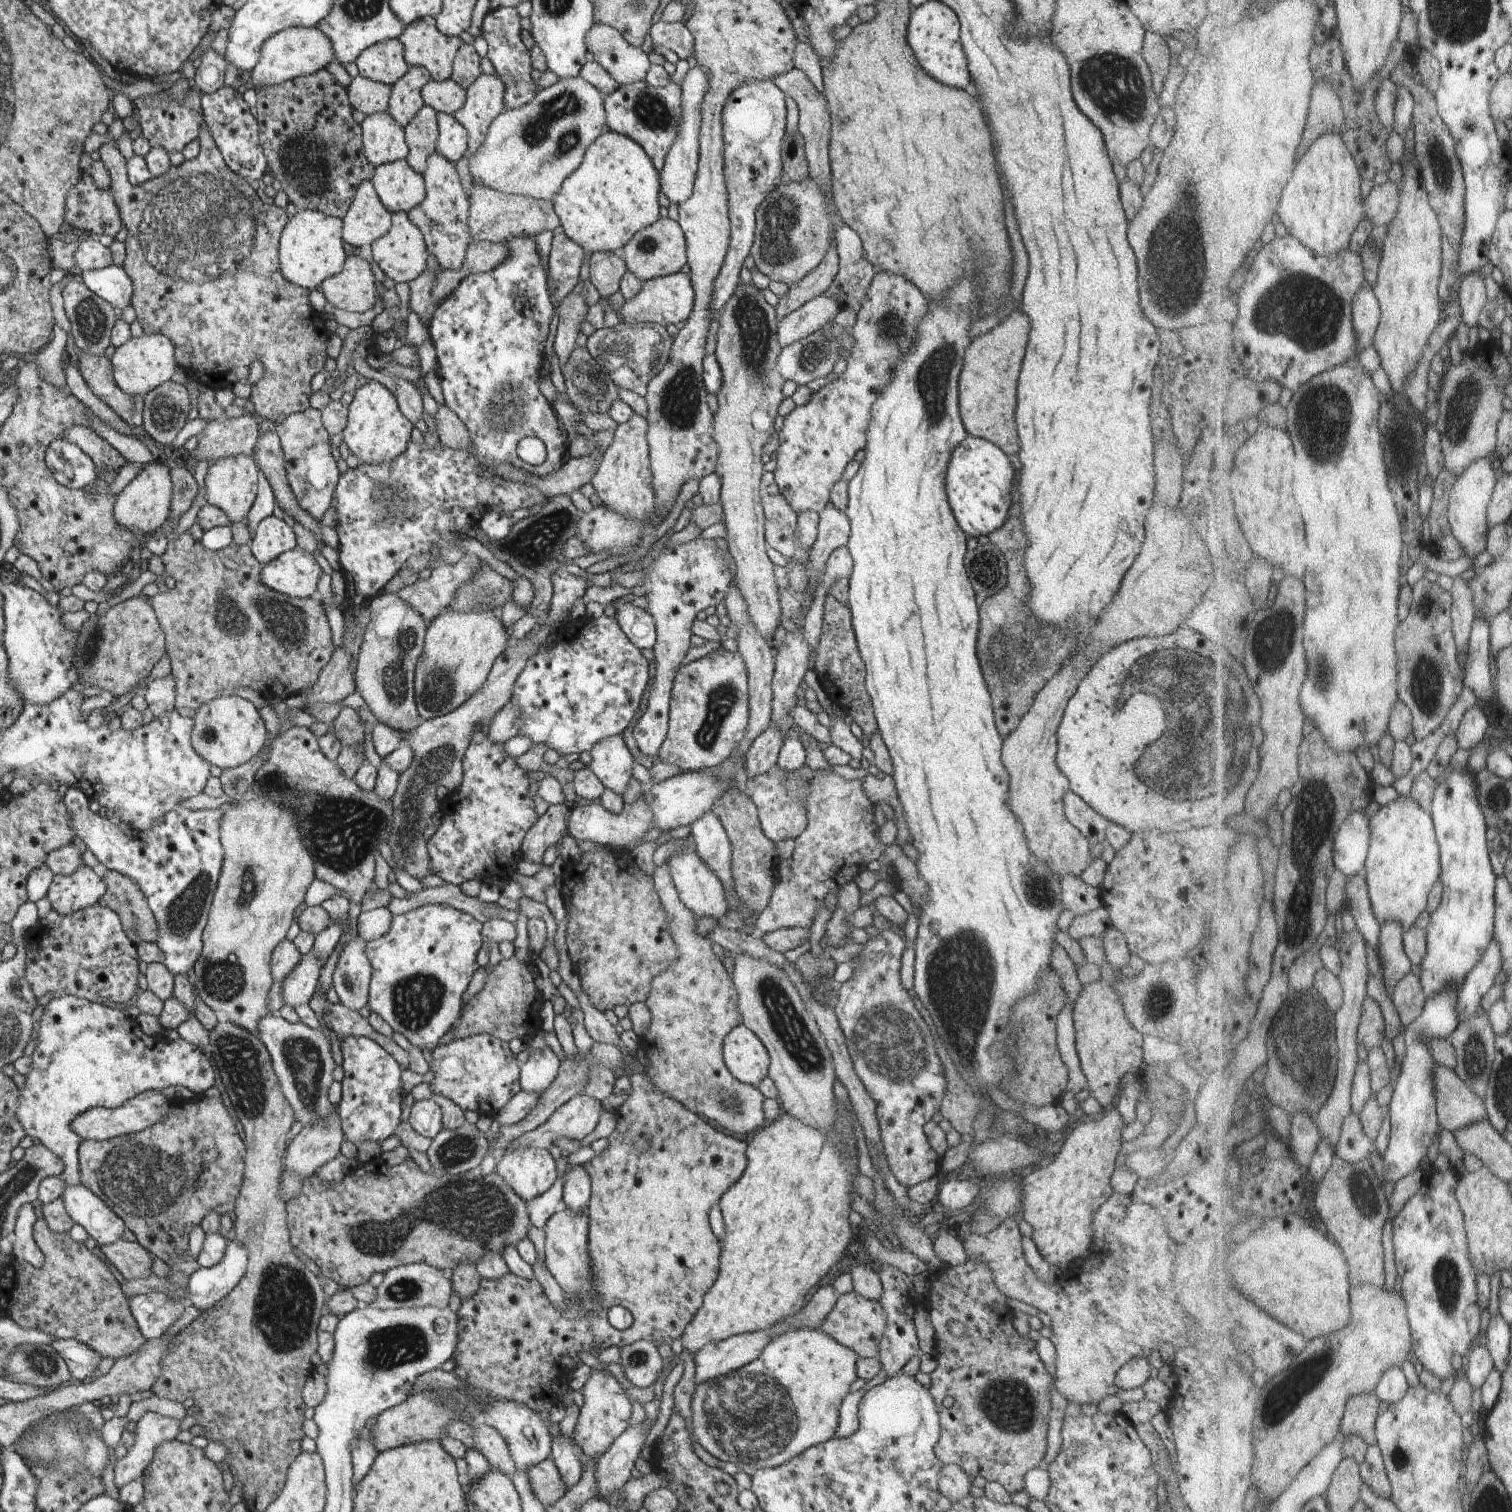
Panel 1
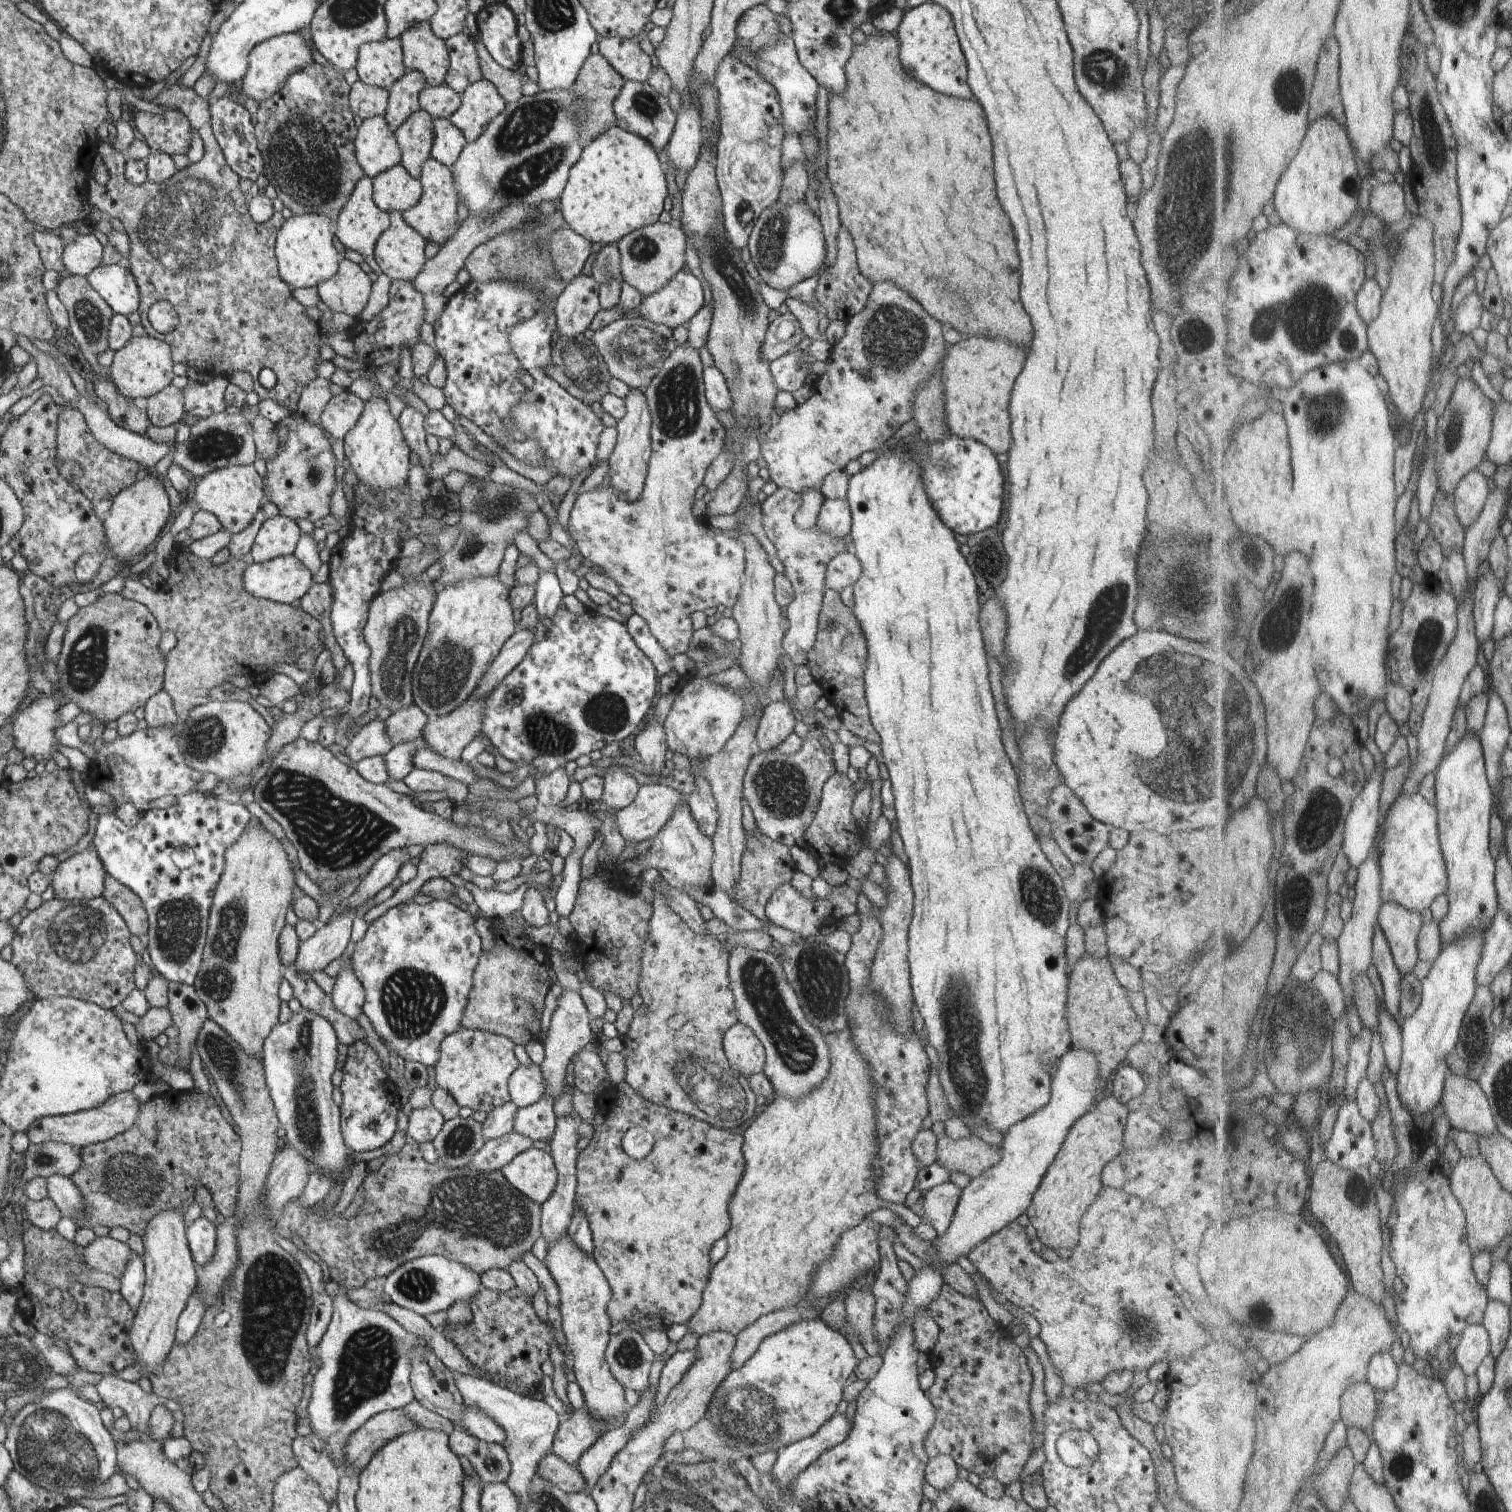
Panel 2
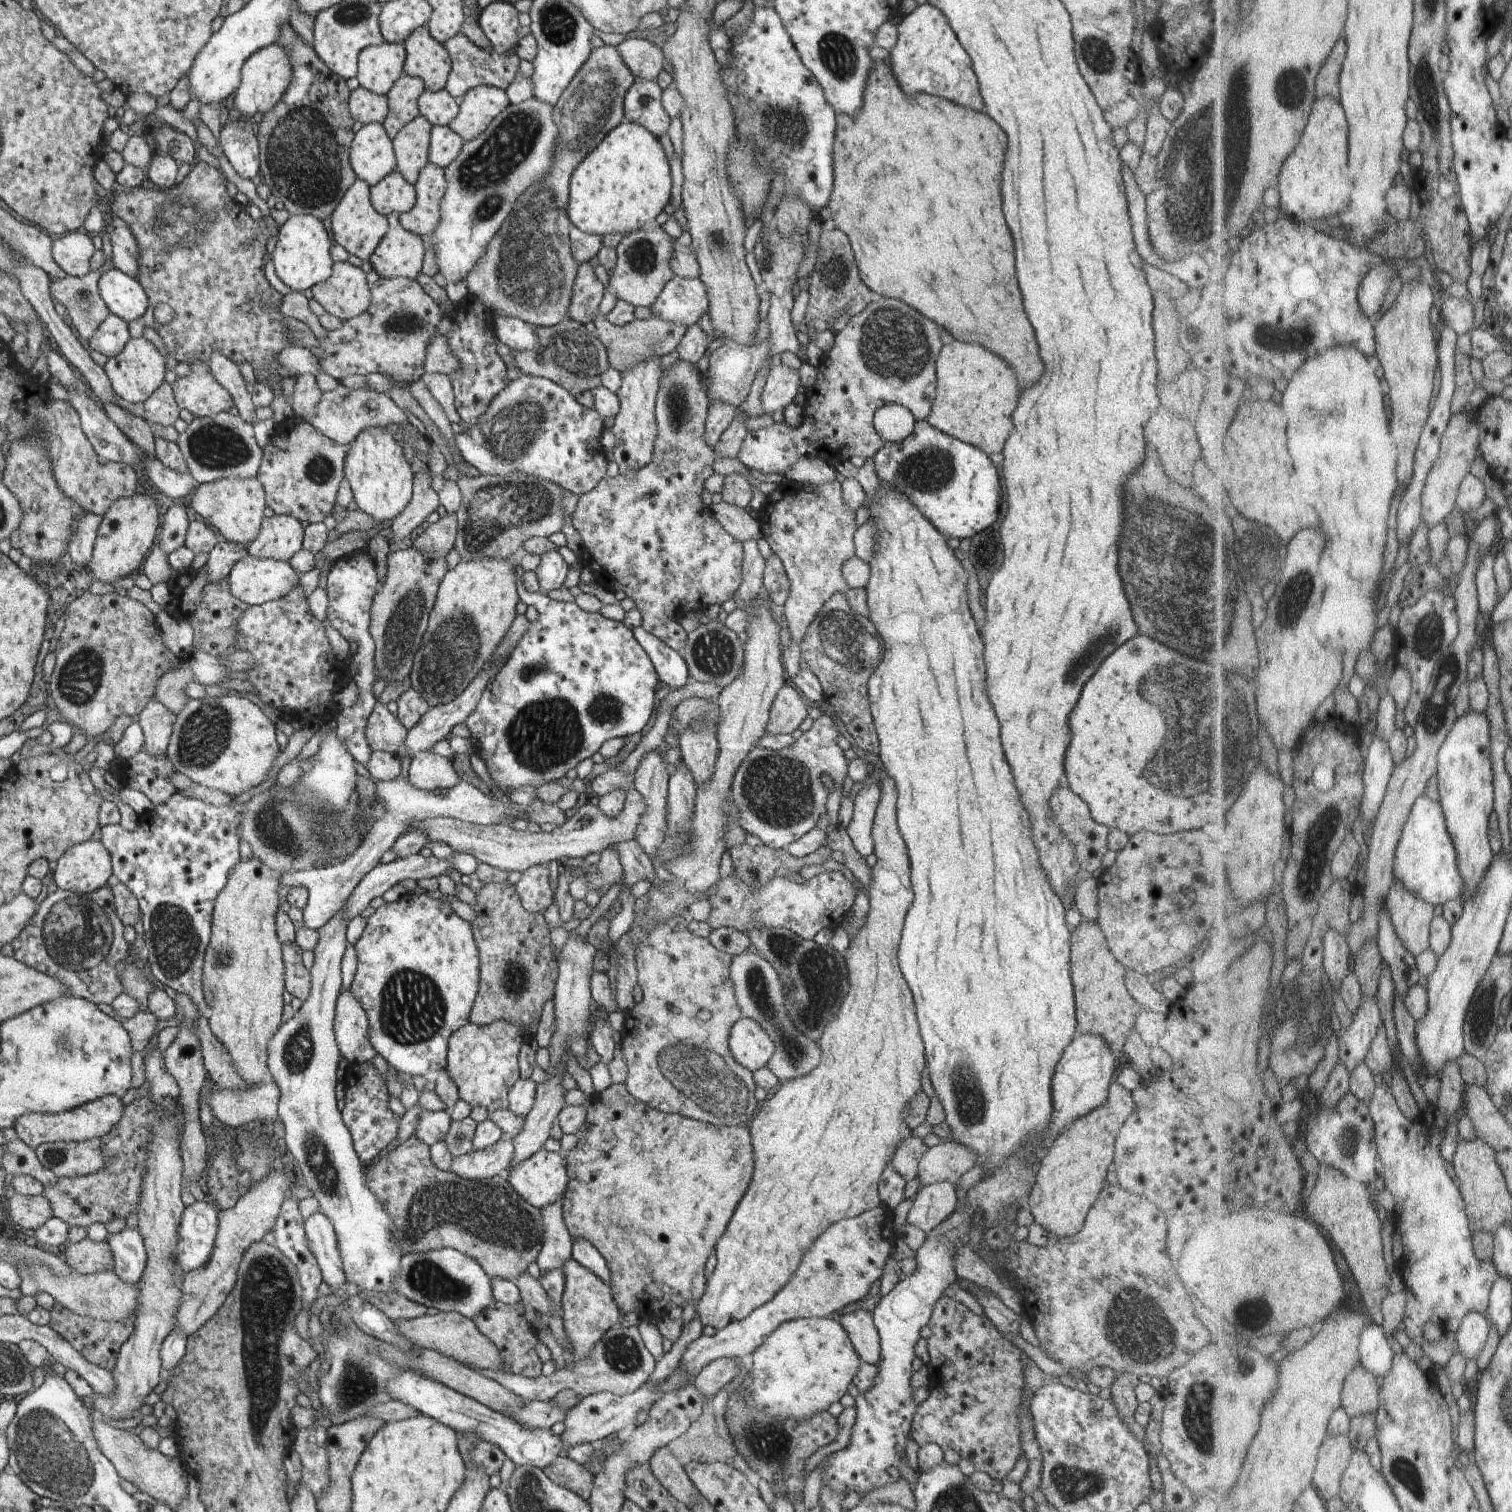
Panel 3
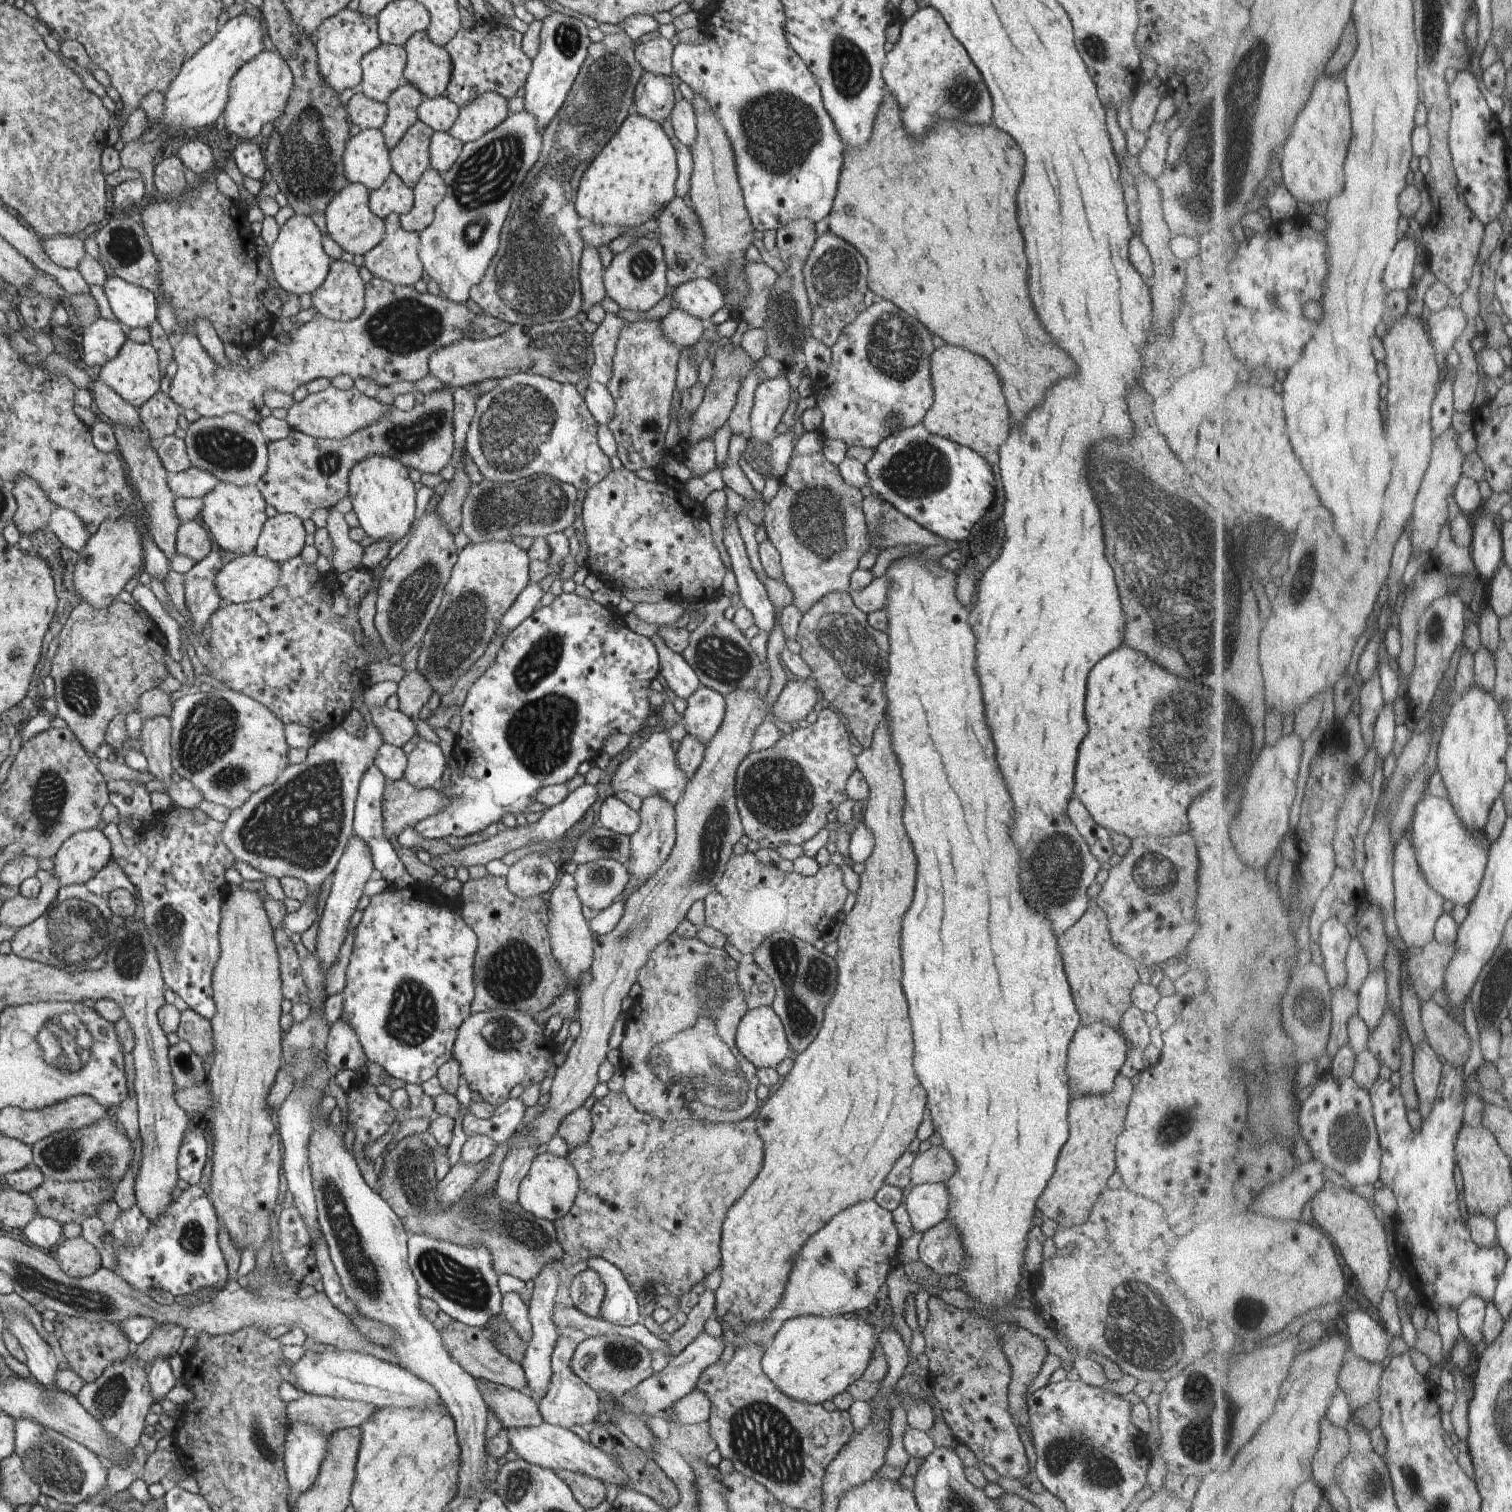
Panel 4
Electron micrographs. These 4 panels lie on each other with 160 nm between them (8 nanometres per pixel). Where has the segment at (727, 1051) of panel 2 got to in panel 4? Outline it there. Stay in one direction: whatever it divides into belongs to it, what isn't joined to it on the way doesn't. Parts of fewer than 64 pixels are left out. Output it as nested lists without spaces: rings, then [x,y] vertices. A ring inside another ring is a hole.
[[[771,1006],[747,1010],[734,1032],[737,1050],[757,1069],[774,1068],[790,1055],[783,1025]]]

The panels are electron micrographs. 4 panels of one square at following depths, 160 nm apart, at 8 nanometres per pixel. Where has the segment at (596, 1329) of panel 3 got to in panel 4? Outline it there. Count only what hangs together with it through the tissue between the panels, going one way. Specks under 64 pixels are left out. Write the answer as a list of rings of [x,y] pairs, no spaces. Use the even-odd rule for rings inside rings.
[[[587,1268],[571,1279],[566,1290],[573,1308],[585,1316],[603,1319],[599,1310],[604,1297],[604,1284],[599,1274]]]

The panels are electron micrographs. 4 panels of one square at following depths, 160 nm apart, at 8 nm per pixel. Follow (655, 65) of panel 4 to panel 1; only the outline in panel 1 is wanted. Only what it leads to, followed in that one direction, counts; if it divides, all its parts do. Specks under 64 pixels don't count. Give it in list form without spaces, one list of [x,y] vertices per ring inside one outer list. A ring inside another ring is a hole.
[[[593,23],[587,32],[585,47],[593,54],[593,61],[624,86],[645,79],[650,63],[639,47],[627,44],[615,28]]]

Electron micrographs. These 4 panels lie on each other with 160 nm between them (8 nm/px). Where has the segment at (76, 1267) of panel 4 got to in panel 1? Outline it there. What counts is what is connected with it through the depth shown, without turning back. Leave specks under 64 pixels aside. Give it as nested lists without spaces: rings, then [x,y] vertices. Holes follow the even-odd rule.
[[[115,1240],[111,1244],[99,1246],[99,1250],[103,1257],[111,1262],[111,1266],[115,1266],[115,1270],[119,1270],[123,1279],[152,1277],[151,1258],[149,1258],[146,1248],[139,1246],[137,1242]]]

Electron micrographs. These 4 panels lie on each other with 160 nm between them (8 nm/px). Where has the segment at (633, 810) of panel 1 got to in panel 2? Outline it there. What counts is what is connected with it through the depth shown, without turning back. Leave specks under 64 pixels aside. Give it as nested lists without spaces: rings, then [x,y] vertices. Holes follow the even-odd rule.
[[[537,802],[534,809],[524,816],[534,821],[551,823],[557,830],[563,830],[574,841],[577,852],[583,853],[598,837],[598,823],[596,816],[587,810],[577,810],[575,807],[558,808],[546,806]]]

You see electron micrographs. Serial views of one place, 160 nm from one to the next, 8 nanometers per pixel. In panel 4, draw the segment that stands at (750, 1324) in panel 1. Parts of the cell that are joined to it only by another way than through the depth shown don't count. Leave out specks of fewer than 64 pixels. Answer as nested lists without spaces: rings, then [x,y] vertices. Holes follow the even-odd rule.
[[[881,721],[876,726],[876,729],[872,732],[871,744],[867,749],[862,749],[860,754],[855,755],[854,761],[856,769],[863,775],[868,786],[868,798],[862,803],[862,822],[871,829],[874,836],[874,847],[871,854],[865,859],[864,871],[860,875],[855,903],[849,913],[844,916],[840,931],[835,940],[838,946],[835,953],[835,962],[837,962],[835,994],[833,994],[829,1006],[825,1008],[823,1024],[821,1024],[815,1040],[812,1040],[811,1044],[803,1052],[793,1056],[794,1063],[791,1070],[784,1076],[783,1082],[779,1084],[779,1088],[771,1096],[766,1097],[765,1102],[761,1103],[761,1107],[759,1107],[759,1112],[757,1112],[754,1121],[756,1126],[755,1132],[763,1143],[763,1164],[761,1164],[761,1170],[757,1172],[755,1180],[743,1192],[743,1196],[740,1196],[739,1200],[727,1209],[720,1228],[718,1244],[720,1261],[718,1268],[721,1282],[714,1291],[714,1315],[720,1323],[724,1320],[737,1331],[744,1331],[747,1325],[766,1319],[766,1314],[770,1313],[770,1310],[779,1302],[779,1297],[785,1286],[797,1250],[801,1248],[801,1244],[815,1230],[821,1229],[832,1216],[835,1216],[844,1208],[861,1201],[873,1199],[875,1192],[884,1184],[885,1177],[893,1162],[901,1156],[901,1153],[911,1144],[911,1140],[915,1138],[915,1131],[917,1126],[921,1124],[921,1118],[923,1118],[923,1110],[926,1110],[926,1094],[924,1088],[920,1085],[919,1079],[916,1077],[912,1065],[913,1046],[911,1046],[911,1028],[909,1028],[909,1020],[907,1020],[905,998],[903,998],[903,992],[901,992],[901,986],[899,986],[902,964],[899,948],[899,928],[901,928],[903,912],[909,908],[909,902],[911,902],[911,896],[913,896],[915,858],[913,858],[911,844],[909,844],[909,839],[907,834],[905,834],[902,823],[903,784],[901,784],[901,776],[899,776],[899,766],[895,762],[891,746],[889,746],[889,734],[887,734],[885,722]]]

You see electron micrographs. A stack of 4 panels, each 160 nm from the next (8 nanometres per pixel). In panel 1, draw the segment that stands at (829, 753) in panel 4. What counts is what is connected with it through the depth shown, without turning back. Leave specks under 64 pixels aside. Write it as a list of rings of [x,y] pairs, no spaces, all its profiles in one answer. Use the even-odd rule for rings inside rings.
[[[774,767],[765,774],[753,776],[748,783],[748,793],[758,813],[758,822],[763,834],[775,843],[780,840],[794,840],[805,829],[807,816],[803,800],[807,798],[809,779],[796,774],[795,770],[781,770]]]

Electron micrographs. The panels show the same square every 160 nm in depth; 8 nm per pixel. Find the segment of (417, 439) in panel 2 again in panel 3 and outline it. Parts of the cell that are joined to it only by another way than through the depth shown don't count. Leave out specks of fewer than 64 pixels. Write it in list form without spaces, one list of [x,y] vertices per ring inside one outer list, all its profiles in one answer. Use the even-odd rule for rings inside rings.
[[[341,384],[332,391],[322,393],[316,406],[316,413],[309,420],[313,428],[342,445],[349,444],[355,438],[355,435],[364,428],[385,427],[390,422],[397,424],[398,427],[401,427],[401,430],[403,430],[404,425],[409,424],[403,411],[395,406],[395,403],[387,394],[365,389],[348,391]],[[428,468],[412,477],[412,497],[406,507],[393,519],[391,533],[387,540],[406,537],[416,526],[425,521],[425,517],[434,508],[439,509],[437,494],[429,486],[431,480]]]

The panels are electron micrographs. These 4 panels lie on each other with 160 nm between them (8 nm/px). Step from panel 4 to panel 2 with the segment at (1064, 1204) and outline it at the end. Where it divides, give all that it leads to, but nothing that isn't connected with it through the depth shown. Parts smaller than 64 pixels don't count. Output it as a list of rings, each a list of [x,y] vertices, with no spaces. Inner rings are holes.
[[[1105,1092],[1096,1104],[1083,1114],[1067,1132],[1063,1144],[1035,1190],[1024,1213],[1036,1230],[1041,1245],[1051,1248],[1073,1249],[1079,1239],[1080,1219],[1095,1200],[1101,1188],[1103,1166],[1123,1149],[1123,1126],[1126,1126],[1129,1108]]]

